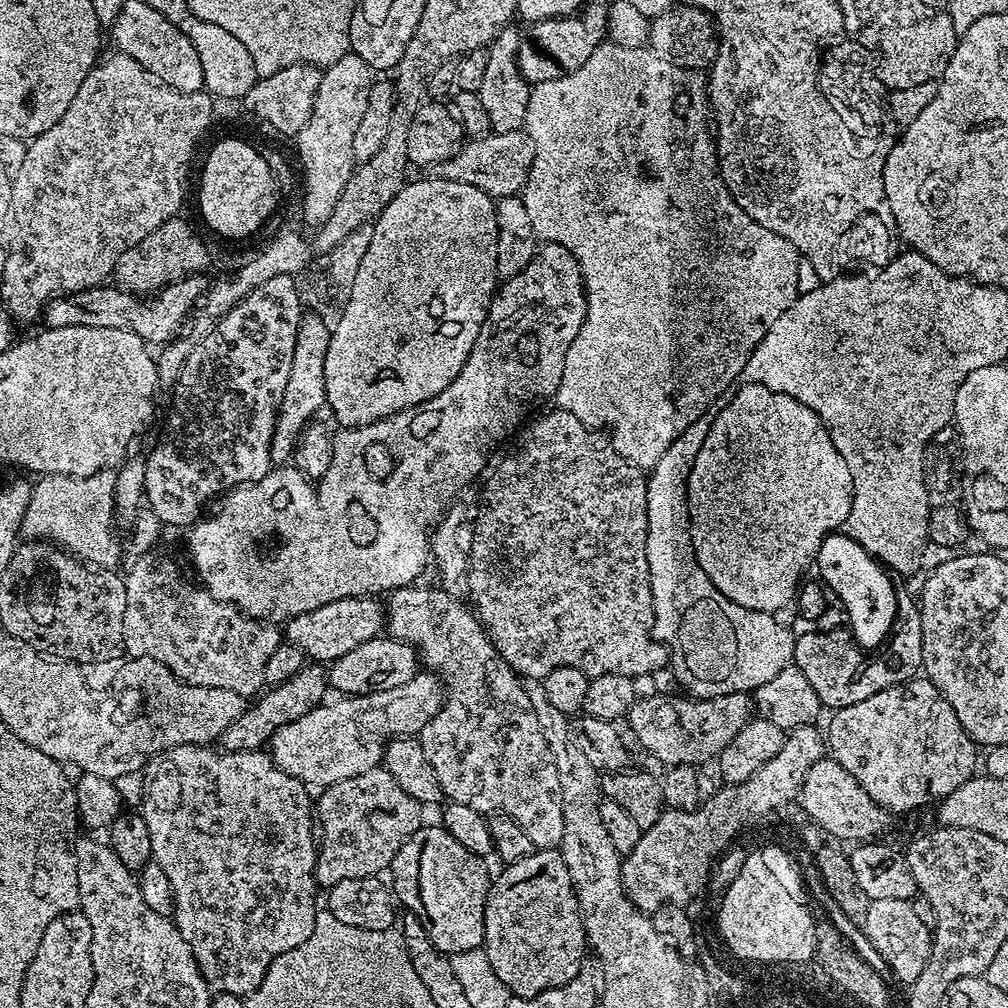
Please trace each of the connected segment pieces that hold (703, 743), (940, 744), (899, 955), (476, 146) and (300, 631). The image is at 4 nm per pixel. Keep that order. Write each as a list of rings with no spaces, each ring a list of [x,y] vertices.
[[[657,692],[639,697],[626,717],[639,744],[665,766],[701,766],[704,762],[715,761],[752,718],[752,700],[745,692],[702,700],[680,696]]]
[[[913,678],[907,680],[904,684],[890,686],[878,694],[870,694],[870,698],[865,698],[863,702],[854,702],[854,706],[835,709],[831,713],[831,716],[832,721],[828,724],[828,732],[826,728],[826,748],[830,753],[831,759],[837,760],[855,778],[858,786],[862,786],[862,790],[866,790],[866,794],[870,794],[872,801],[875,804],[879,804],[881,808],[888,809],[889,813],[912,812],[915,808],[922,807],[923,804],[933,803],[932,805],[935,805],[950,794],[954,794],[954,790],[958,790],[958,786],[962,786],[968,780],[972,779],[974,773],[977,771],[978,746],[968,737],[966,730],[962,730],[962,722],[958,722],[958,714],[954,714],[954,706],[950,706],[950,702],[946,702],[944,695],[926,678]]]
[[[894,898],[871,901],[862,935],[872,943],[873,950],[904,986],[911,986],[916,981],[918,974],[922,974],[922,966],[926,966],[930,958],[933,933],[922,925],[909,901]]]
[[[490,131],[487,135],[465,139],[460,149],[451,158],[442,160],[438,164],[427,165],[426,172],[429,177],[437,180],[478,186],[478,190],[493,198],[515,196],[528,181],[533,158],[534,150],[527,132]]]
[[[351,596],[326,602],[326,606],[318,606],[318,610],[298,614],[293,620],[287,621],[287,643],[298,646],[316,662],[333,662],[342,658],[356,646],[361,646],[362,643],[381,635],[386,624],[386,612],[381,601],[379,604],[376,600],[379,599],[372,596]]]

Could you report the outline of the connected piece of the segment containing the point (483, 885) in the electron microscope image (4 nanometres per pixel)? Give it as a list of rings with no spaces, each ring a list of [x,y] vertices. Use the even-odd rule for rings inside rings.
[[[442,826],[420,827],[392,861],[390,872],[396,875],[397,884],[395,899],[404,900],[416,892],[420,900],[410,901],[407,911],[422,922],[430,942],[439,952],[455,954],[483,945],[484,903],[490,887],[490,875],[484,864],[487,863],[481,857],[466,850],[466,846]],[[415,880],[416,888],[412,885]]]

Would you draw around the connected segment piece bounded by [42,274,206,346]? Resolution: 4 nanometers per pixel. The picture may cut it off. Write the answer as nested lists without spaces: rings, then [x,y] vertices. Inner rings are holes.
[[[198,274],[175,279],[151,298],[140,297],[120,286],[103,284],[75,293],[75,296],[58,296],[50,300],[42,318],[49,328],[90,325],[96,329],[122,329],[141,337],[149,345],[163,346],[181,333],[196,301],[203,296],[206,282],[202,279]]]

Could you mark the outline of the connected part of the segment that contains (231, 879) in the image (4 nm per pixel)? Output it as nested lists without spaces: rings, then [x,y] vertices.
[[[183,744],[166,748],[155,756],[147,757],[144,768],[144,808],[142,815],[150,830],[150,846],[155,863],[162,866],[166,878],[170,882],[170,890],[174,897],[174,923],[182,938],[190,946],[200,973],[208,983],[209,989],[217,993],[236,995],[247,998],[266,978],[266,970],[272,960],[286,950],[294,950],[294,946],[302,946],[306,938],[310,938],[310,930],[314,930],[316,913],[316,850],[318,847],[318,828],[314,823],[314,800],[308,797],[309,789],[298,778],[286,774],[272,760],[267,751],[223,752],[212,746],[203,744]]]

